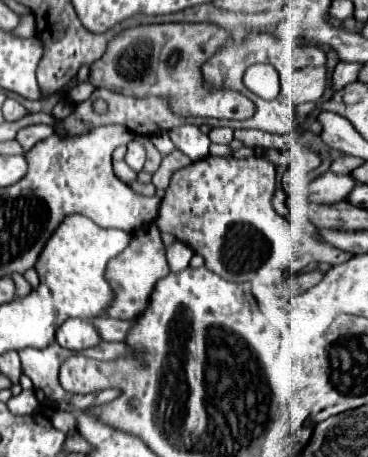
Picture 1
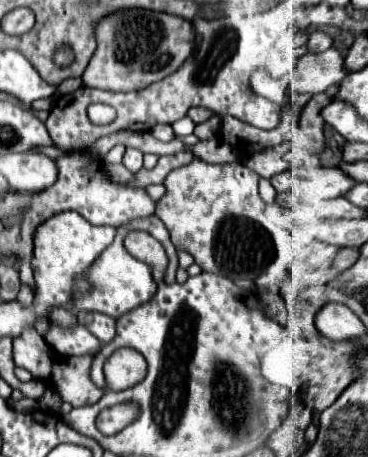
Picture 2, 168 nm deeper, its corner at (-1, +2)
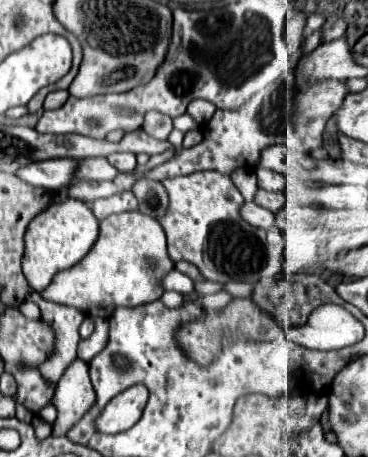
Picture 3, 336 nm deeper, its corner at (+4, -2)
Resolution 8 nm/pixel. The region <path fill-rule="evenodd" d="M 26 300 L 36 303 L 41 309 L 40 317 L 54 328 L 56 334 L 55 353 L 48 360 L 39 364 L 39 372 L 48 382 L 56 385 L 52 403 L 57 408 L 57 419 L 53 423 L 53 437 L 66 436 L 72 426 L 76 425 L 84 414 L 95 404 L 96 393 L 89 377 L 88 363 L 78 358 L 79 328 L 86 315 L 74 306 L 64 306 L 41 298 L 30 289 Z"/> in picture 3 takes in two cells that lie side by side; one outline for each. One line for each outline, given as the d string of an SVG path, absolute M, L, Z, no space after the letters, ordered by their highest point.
M32 289L26 300L36 303L41 309L42 320L54 328L55 353L39 364L38 369L48 382L56 385L68 366L78 357L79 328L86 315L74 306L64 306L45 300Z
M80 358L73 360L59 383L56 383L52 403L57 408L57 419L53 423L53 437L66 436L84 414L95 404L96 393L89 377L88 363Z

